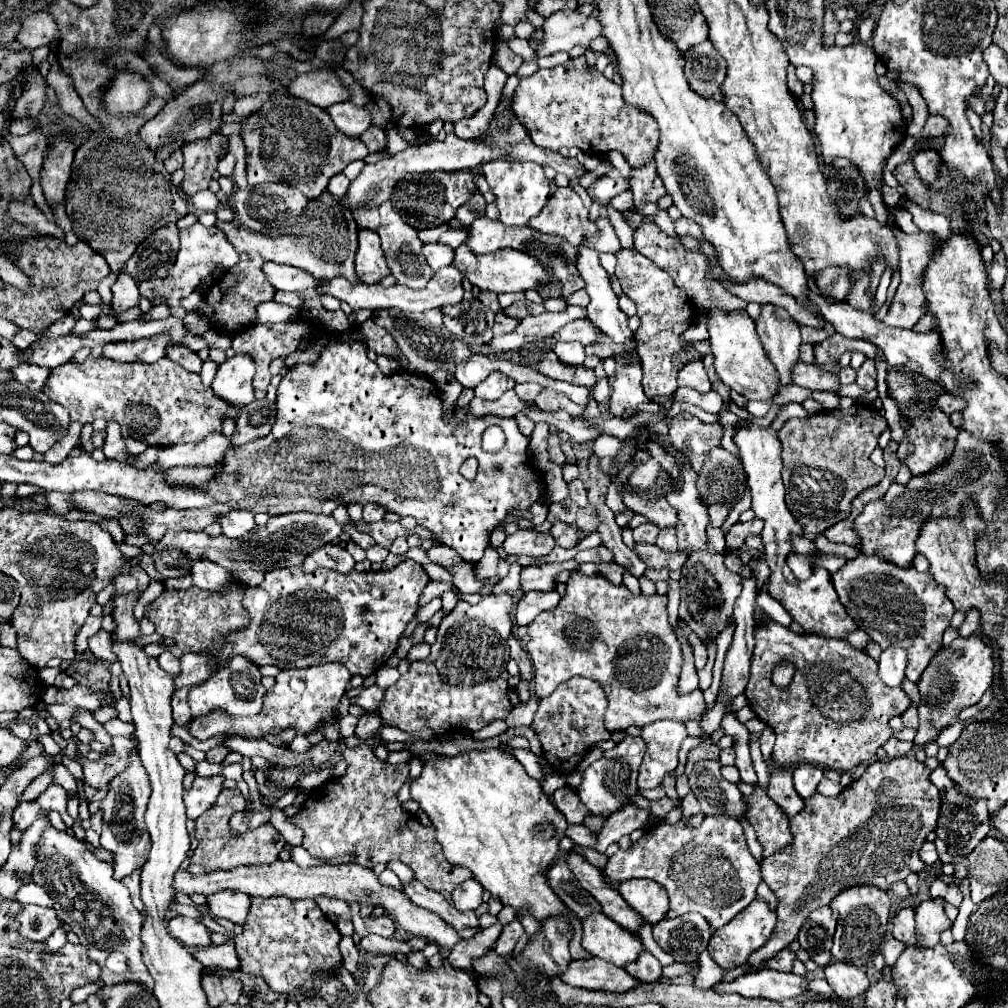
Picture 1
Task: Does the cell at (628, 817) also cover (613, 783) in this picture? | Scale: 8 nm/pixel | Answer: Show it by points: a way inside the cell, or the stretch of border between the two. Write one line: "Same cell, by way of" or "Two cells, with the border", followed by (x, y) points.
Two cells, with the border (606, 819), (609, 819), (613, 814), (619, 813), (619, 810), (622, 810), (629, 803)

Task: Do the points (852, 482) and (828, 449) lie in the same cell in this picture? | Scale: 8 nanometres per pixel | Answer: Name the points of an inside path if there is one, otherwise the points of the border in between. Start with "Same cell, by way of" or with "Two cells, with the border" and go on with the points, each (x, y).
Same cell, by way of (836, 469)

